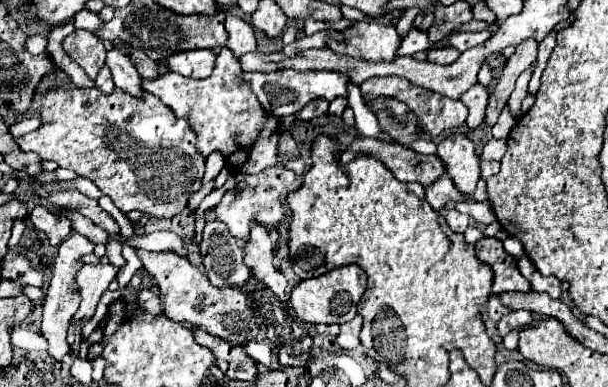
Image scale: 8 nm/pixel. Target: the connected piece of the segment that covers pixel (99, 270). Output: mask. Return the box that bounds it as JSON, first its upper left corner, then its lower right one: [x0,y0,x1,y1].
[70,262,118,328]

